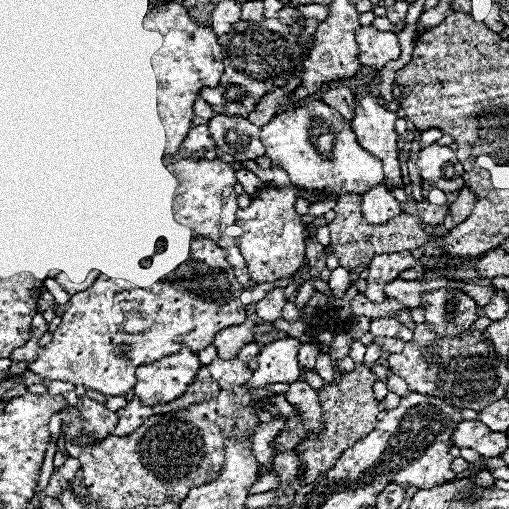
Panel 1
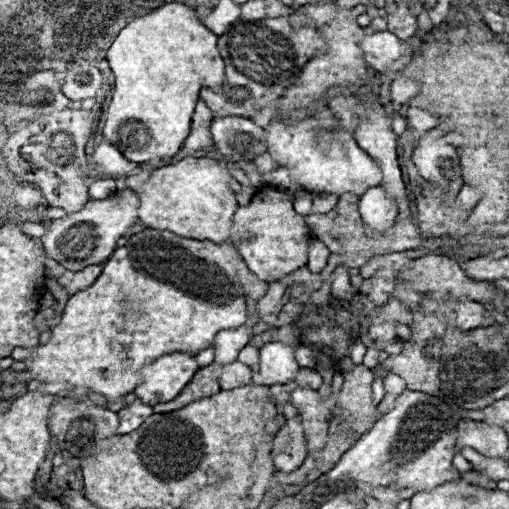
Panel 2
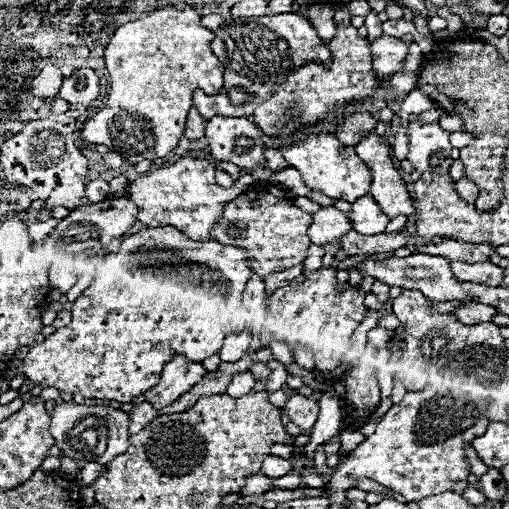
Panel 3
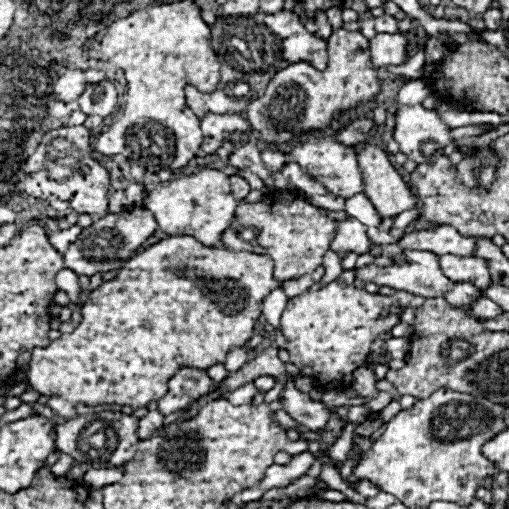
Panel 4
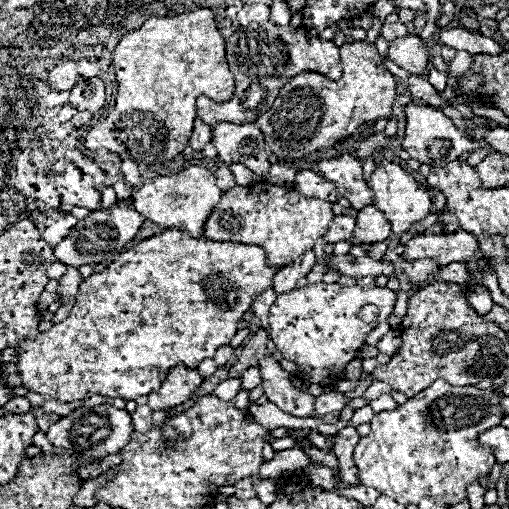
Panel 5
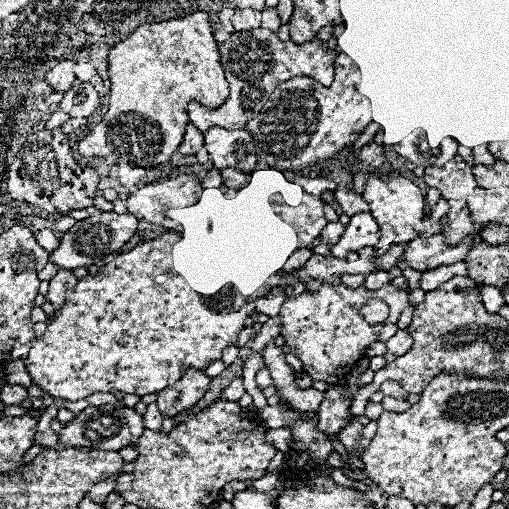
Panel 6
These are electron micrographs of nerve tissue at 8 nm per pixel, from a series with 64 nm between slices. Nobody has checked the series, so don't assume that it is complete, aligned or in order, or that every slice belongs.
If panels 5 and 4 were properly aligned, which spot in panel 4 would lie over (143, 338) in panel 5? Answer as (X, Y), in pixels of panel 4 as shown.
(155, 345)

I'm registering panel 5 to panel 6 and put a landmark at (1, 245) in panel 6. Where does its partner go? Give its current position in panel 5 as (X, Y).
(9, 242)

